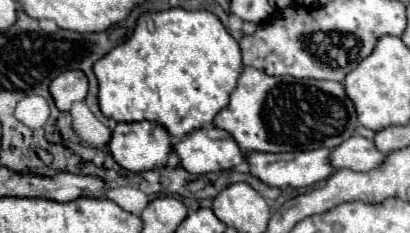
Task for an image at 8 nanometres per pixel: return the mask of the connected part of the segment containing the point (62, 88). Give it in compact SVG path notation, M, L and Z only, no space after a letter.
M68 70L50 84L50 94L60 110L70 110L74 102L82 102L88 94L88 78L80 70Z

